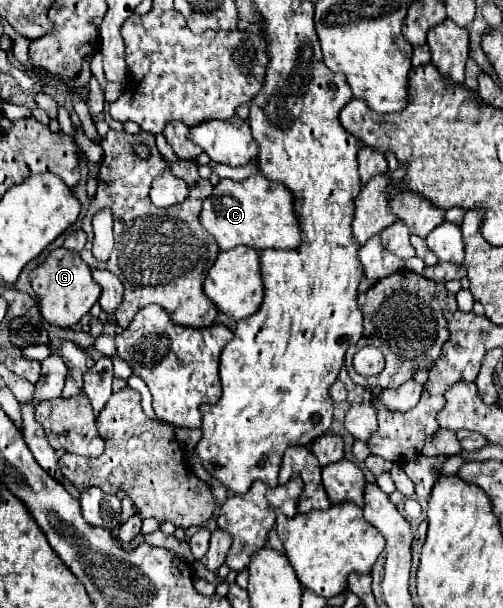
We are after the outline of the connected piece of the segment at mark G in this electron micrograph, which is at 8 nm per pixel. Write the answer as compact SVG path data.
M65 247L53 249L47 259L31 273L31 287L39 297L39 311L43 319L55 327L73 327L97 303L101 287L91 277L91 267L79 257L77 251Z

